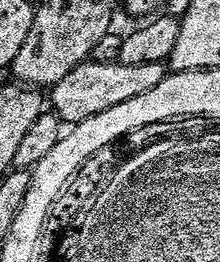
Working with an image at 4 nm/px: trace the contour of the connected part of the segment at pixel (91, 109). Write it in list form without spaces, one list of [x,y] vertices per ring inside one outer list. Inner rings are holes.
[[[89,61],[78,65],[56,87],[51,88],[50,103],[56,106],[56,111],[68,122],[75,125],[88,118],[98,117],[118,105],[126,105],[126,101],[134,101],[136,97],[148,94],[160,84],[166,74],[165,64],[154,65],[126,65],[119,61],[113,63],[96,63]],[[52,95],[52,99],[51,99]]]

